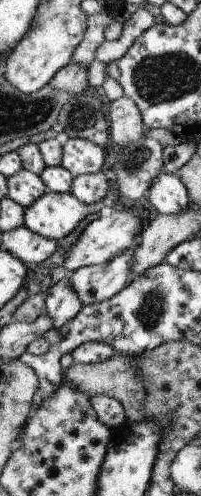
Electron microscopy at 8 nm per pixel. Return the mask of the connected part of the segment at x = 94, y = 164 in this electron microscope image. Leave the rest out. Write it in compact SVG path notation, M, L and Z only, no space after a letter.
M69 138L62 146L60 166L71 174L71 177L94 174L103 166L103 152L90 141Z

